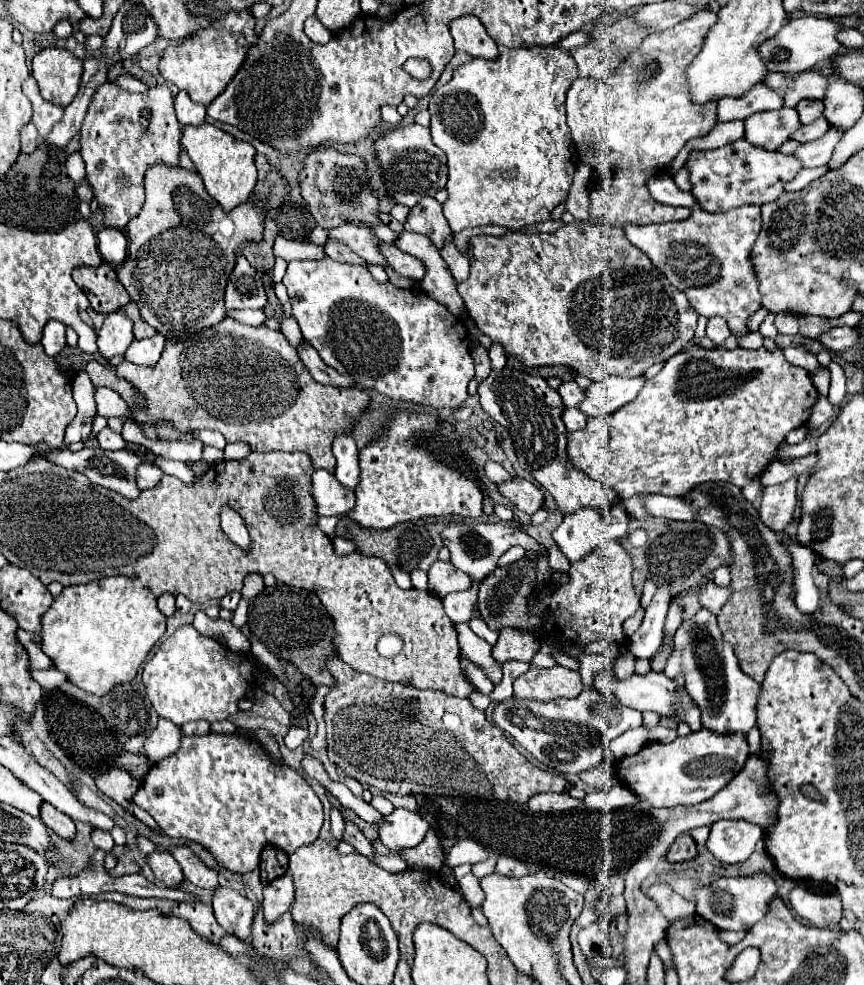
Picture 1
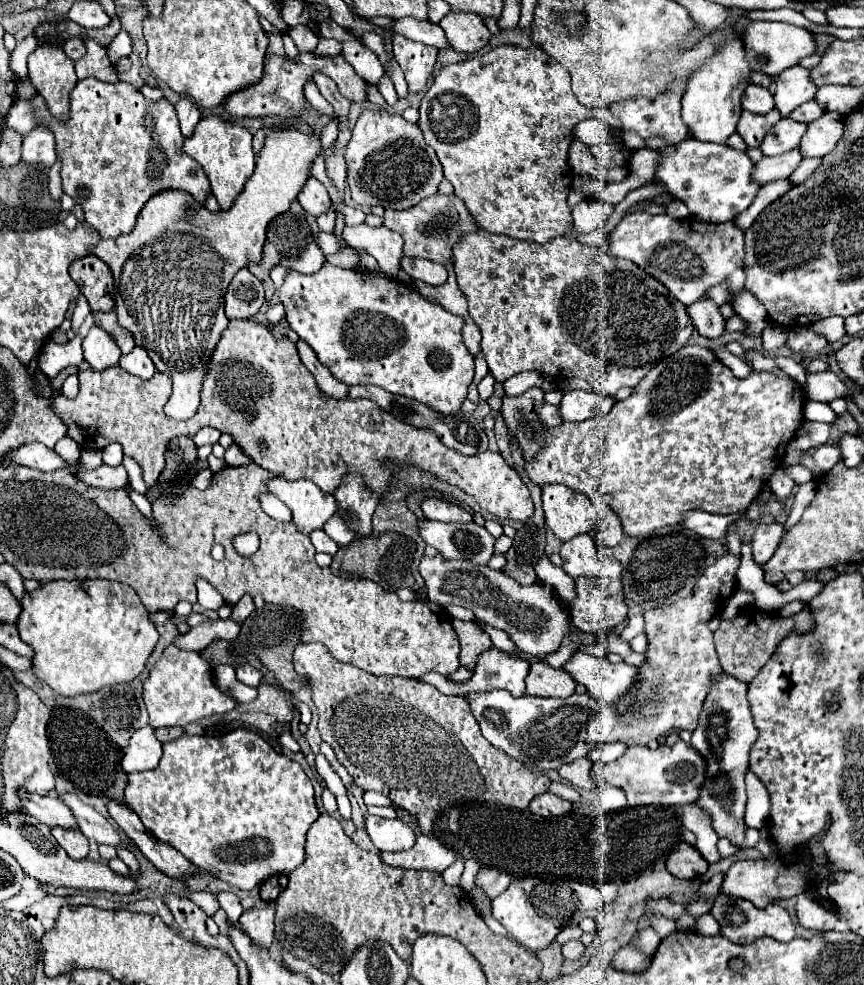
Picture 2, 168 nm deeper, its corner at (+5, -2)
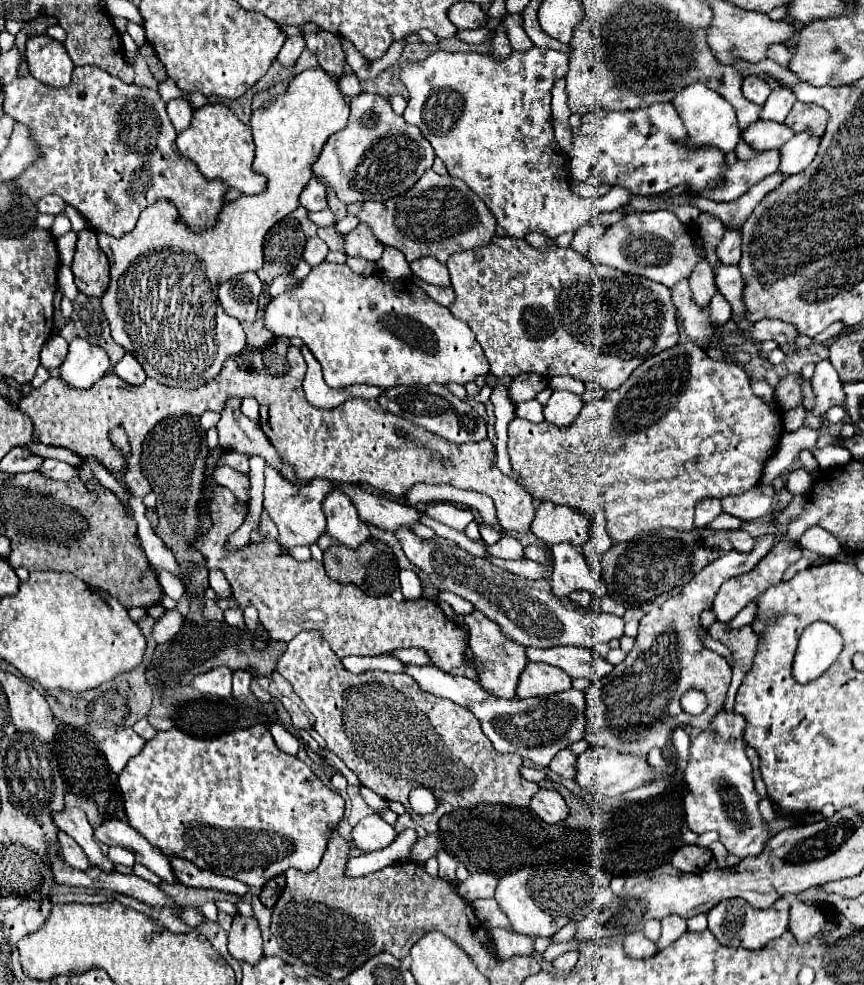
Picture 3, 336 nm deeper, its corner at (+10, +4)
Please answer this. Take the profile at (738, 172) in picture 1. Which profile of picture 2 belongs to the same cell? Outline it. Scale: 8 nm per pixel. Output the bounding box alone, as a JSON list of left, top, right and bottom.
[647,138,759,222]

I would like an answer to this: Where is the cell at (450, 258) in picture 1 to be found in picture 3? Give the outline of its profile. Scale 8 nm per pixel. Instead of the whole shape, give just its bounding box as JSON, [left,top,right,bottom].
[264,262,490,388]

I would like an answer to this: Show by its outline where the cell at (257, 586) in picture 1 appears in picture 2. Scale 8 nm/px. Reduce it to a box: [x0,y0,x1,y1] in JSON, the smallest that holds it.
[231,596,253,622]

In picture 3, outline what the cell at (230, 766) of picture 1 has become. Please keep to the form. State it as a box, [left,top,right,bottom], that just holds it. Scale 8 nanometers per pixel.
[120,724,344,890]

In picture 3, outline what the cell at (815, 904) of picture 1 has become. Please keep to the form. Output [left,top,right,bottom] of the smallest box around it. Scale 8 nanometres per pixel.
[790,900,824,942]

